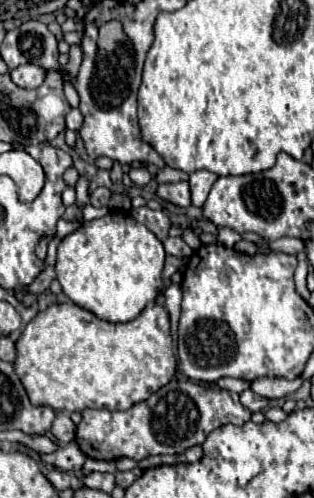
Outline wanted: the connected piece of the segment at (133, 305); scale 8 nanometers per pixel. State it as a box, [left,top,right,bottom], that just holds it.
[57,213,165,323]

